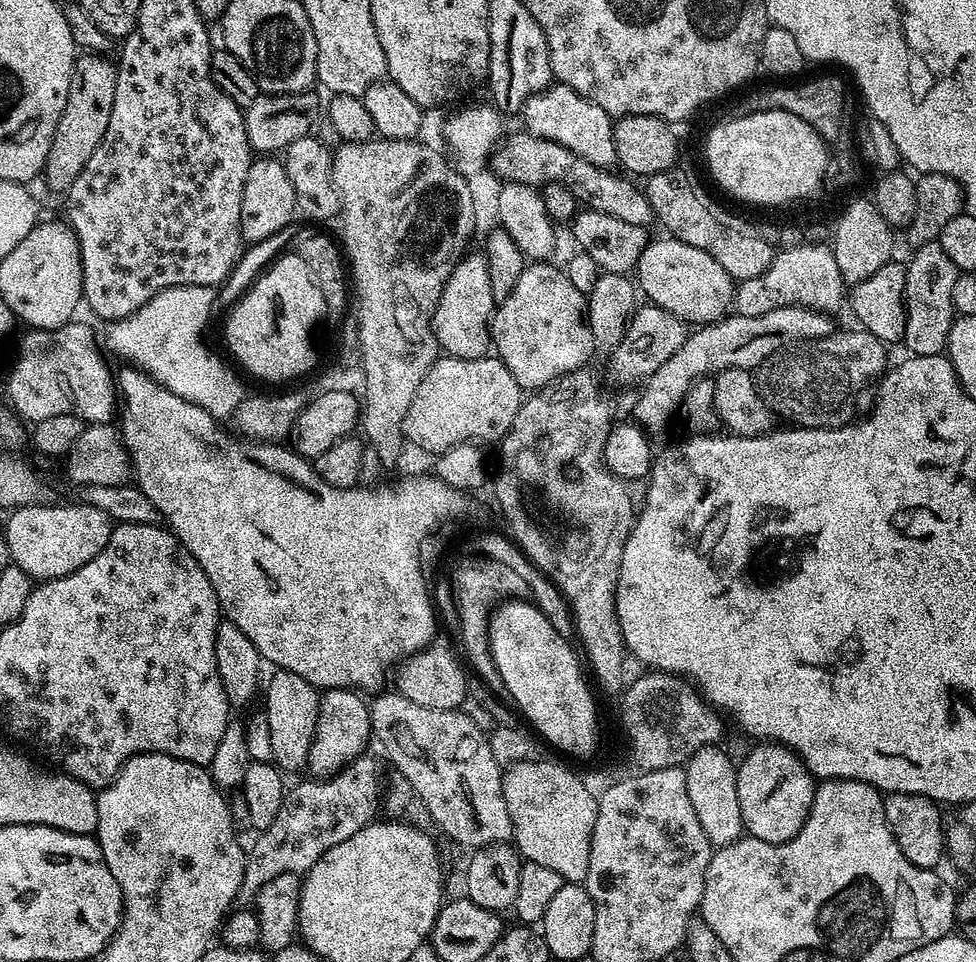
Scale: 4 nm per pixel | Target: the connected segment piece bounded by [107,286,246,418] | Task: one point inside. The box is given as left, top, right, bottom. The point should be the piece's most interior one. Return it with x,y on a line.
162,339

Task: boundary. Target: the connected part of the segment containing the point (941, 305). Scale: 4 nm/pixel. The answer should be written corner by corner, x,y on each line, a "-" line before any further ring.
938,242
926,243
920,248
915,249
911,253
913,256
906,260
906,267
904,273
906,274
906,286
904,287
904,309
906,310
906,330
904,331
904,339
902,341
903,347
908,347
907,350
914,356
939,356
947,349
948,335
952,329
952,321
954,319
954,311
952,312
952,295
956,292
956,276
958,277
958,270
954,266
954,262
950,262
950,258
946,258
946,250
942,250
942,246

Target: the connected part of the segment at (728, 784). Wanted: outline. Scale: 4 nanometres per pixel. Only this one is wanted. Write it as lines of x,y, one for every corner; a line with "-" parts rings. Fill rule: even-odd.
709,746
700,748
688,759
684,768
686,778
686,794
690,794
690,802
694,805
694,814
698,814
698,823
702,831
706,833
708,841
716,848
725,848
727,844
733,844
745,835
744,823
742,822
742,810
738,806
738,786
736,785
737,765
723,752
723,747

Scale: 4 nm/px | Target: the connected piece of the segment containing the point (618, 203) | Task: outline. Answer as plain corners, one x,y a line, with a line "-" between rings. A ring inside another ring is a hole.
519,130
512,137
505,139
491,155
490,168
501,176
501,181
513,184
527,184
531,186
543,186
550,182
558,182
574,194
574,198
585,209
594,212
605,212
614,218
622,218
622,222
631,224
643,224
645,226
653,223
652,207
648,199
644,197
639,187
631,184
631,179
623,175
615,176
615,171
607,168
599,168
586,158
566,150
558,142
542,140
532,136
527,130
-
509,138
509,140
508,140
-
628,179
628,180
623,180

